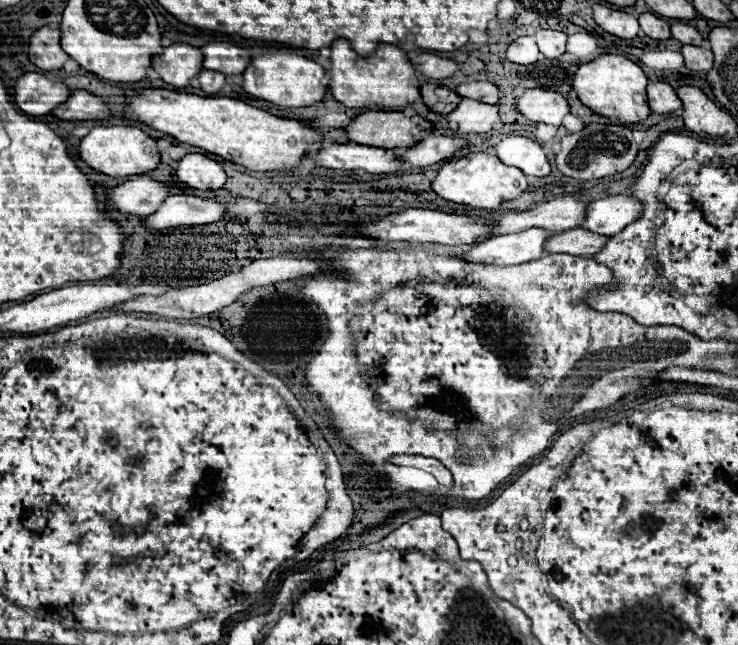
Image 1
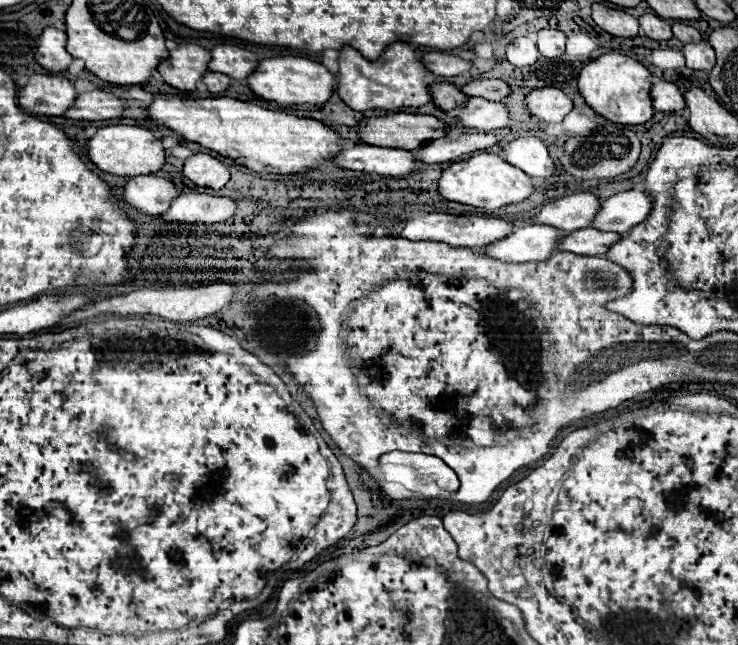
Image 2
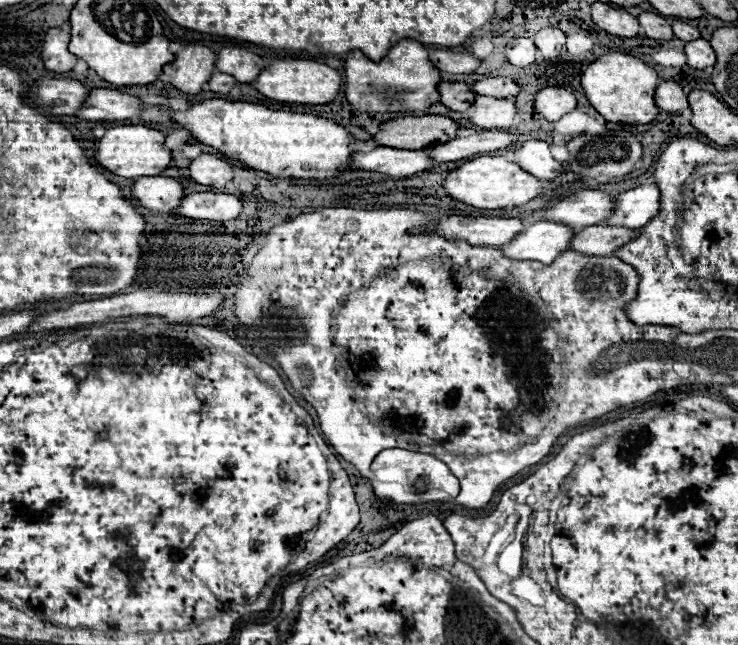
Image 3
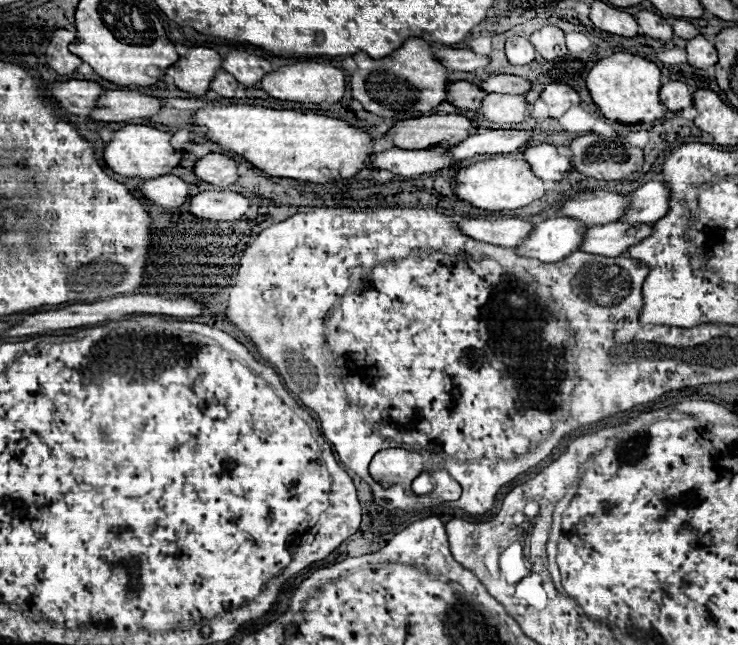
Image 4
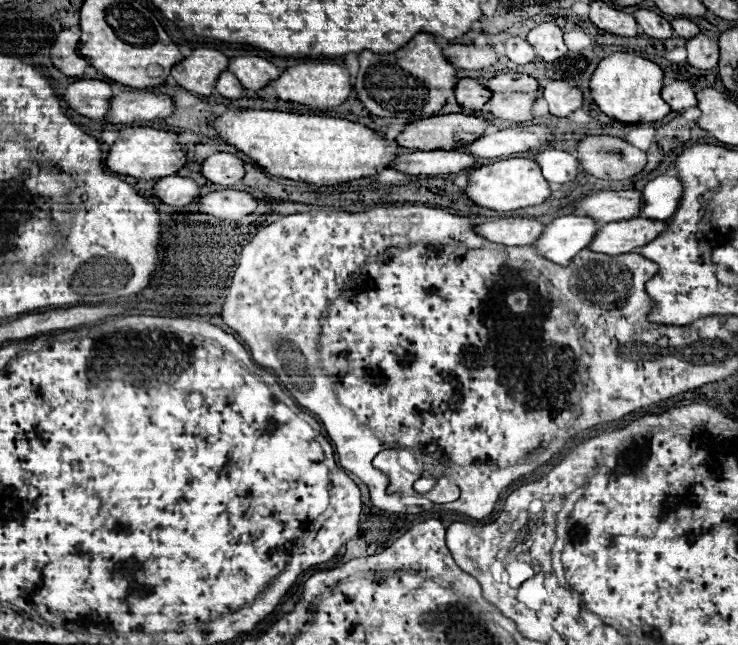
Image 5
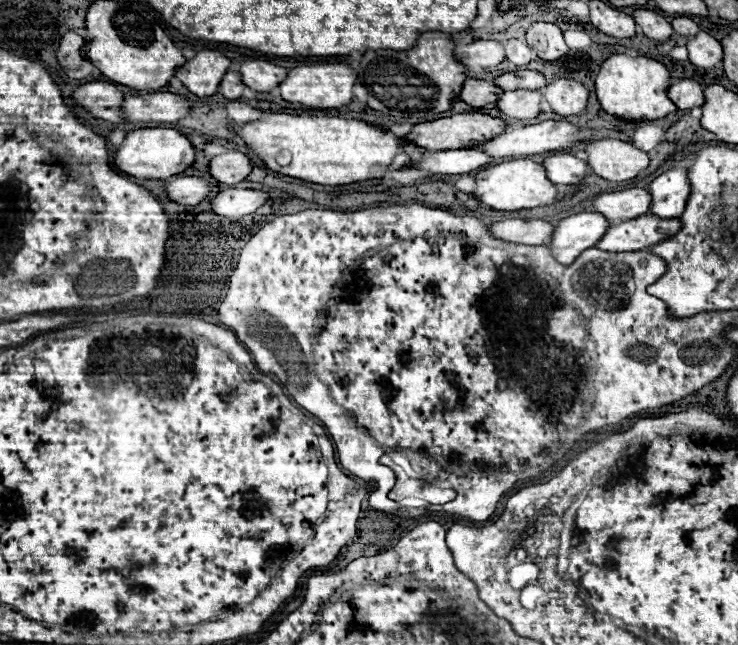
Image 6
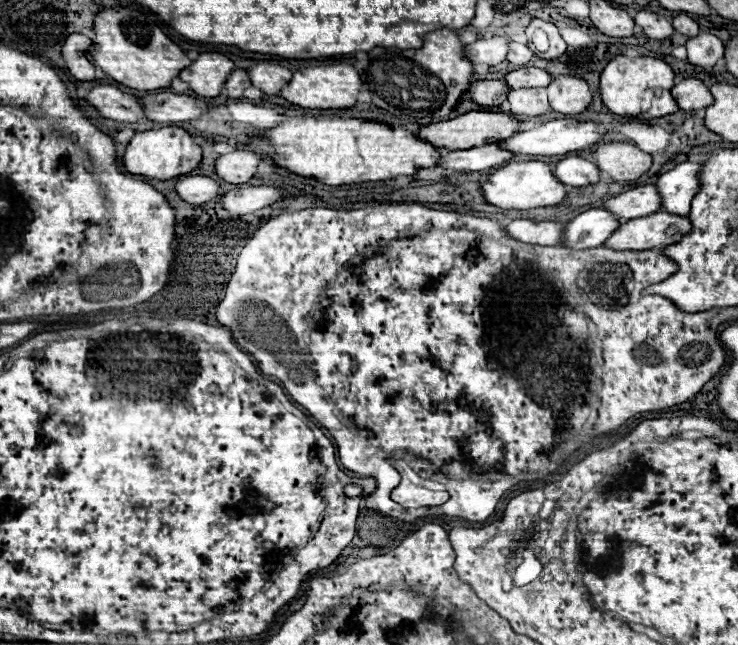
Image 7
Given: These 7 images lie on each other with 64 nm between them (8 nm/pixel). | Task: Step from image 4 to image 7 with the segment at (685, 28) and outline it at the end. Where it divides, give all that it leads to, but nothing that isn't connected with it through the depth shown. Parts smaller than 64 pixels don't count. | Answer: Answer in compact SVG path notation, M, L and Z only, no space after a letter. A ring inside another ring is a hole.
M680 14L680 16L676 16L674 18L674 28L676 28L676 32L680 32L680 34L686 34L686 36L698 36L698 32L700 32L700 28L698 28L698 24L690 18L690 16L686 16L686 14Z

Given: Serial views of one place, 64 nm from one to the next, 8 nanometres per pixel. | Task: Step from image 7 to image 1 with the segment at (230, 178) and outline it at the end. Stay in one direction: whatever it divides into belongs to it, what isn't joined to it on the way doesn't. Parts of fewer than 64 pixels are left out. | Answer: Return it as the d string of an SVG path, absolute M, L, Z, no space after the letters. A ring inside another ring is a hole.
M186 154L178 162L176 174L188 186L200 190L218 190L226 182L224 168L204 154Z

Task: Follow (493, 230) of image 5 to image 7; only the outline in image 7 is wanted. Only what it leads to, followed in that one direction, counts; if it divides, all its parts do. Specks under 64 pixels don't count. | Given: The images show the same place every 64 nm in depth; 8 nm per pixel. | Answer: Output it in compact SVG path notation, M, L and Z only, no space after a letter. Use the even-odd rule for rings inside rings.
M512 220L506 224L506 232L520 242L558 246L564 238L564 224L560 222L534 222L534 220Z

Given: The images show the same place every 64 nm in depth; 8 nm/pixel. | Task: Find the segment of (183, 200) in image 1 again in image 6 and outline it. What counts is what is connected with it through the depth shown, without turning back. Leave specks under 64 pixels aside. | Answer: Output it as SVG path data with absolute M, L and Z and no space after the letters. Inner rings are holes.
M228 188L224 192L218 192L212 198L212 210L220 216L230 216L232 220L238 220L246 214L252 214L268 200L270 200L270 194L264 190Z

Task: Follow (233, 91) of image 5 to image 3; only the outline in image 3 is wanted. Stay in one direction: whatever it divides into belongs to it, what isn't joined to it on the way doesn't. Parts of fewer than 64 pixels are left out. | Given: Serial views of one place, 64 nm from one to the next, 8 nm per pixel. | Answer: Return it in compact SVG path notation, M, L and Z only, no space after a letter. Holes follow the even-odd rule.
M214 72L212 76L210 76L210 80L208 80L208 86L210 86L210 90L212 92L220 92L220 94L230 94L230 88L236 84L236 80L232 78L232 76L228 76L228 74L222 74L222 72Z

